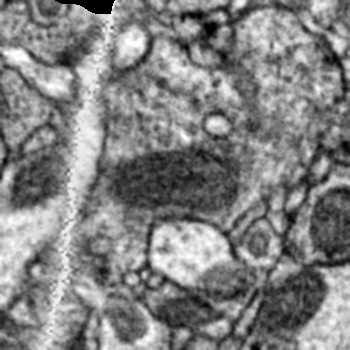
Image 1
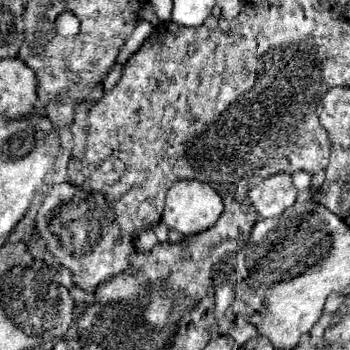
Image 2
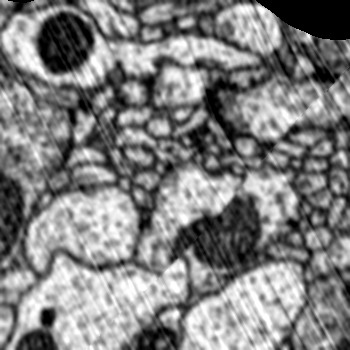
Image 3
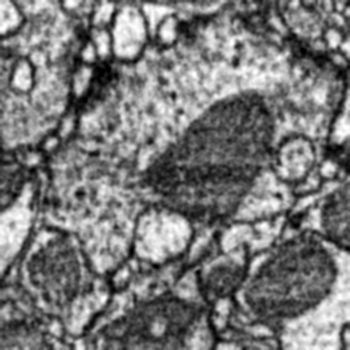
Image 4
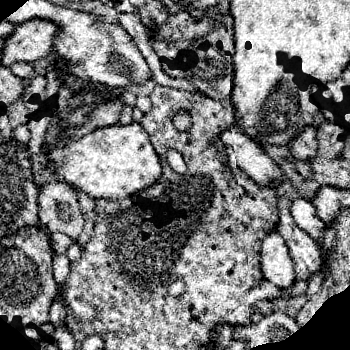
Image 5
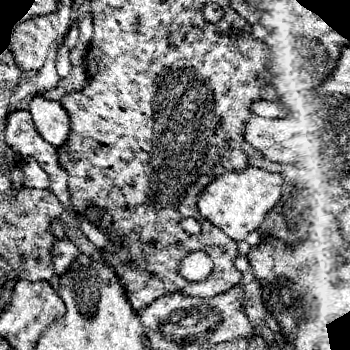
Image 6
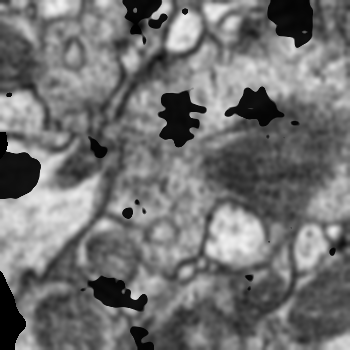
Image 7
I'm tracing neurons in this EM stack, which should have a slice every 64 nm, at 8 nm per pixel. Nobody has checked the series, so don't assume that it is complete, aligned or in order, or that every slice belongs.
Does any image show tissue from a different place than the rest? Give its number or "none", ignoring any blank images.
3

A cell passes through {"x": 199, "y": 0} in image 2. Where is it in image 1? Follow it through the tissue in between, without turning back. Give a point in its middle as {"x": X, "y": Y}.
{"x": 134, "y": 46}

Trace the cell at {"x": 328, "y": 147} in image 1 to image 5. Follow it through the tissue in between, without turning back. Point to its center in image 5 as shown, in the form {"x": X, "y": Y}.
{"x": 64, "y": 340}

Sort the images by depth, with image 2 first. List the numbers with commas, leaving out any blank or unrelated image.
2, 4, 7, 6, 5, 1

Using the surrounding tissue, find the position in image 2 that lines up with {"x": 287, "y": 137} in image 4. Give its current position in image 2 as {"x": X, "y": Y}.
{"x": 333, "y": 86}

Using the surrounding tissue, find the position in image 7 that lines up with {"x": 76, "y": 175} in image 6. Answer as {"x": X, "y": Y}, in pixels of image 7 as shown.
{"x": 149, "y": 87}

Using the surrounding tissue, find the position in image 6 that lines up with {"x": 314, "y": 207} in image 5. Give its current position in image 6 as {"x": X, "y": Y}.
{"x": 27, "y": 183}

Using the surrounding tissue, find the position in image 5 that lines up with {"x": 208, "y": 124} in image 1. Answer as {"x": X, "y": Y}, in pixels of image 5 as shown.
{"x": 180, "y": 280}

